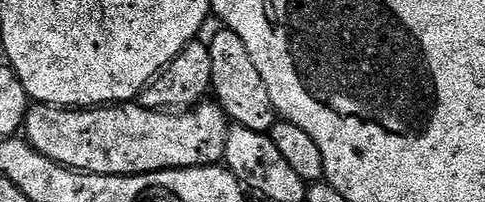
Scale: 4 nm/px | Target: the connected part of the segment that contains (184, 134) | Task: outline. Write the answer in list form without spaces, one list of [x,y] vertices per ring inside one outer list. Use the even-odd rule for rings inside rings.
[[[203,100],[193,108],[183,109],[181,112],[167,112],[164,110],[146,110],[138,105],[137,101],[120,102],[112,106],[95,106],[93,108],[67,108],[65,106],[43,106],[41,104],[31,105],[26,113],[26,125],[24,137],[36,152],[48,156],[56,164],[66,166],[69,170],[81,170],[83,174],[121,174],[129,176],[132,174],[155,174],[161,170],[183,170],[193,166],[217,166],[224,159],[224,144],[226,143],[226,131],[228,119],[222,107],[214,100]]]

